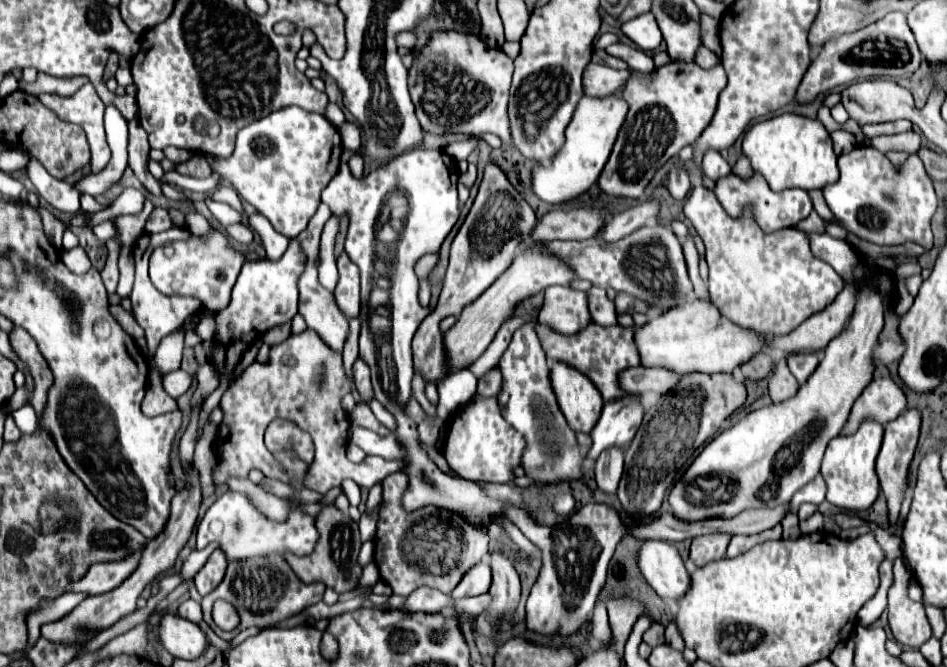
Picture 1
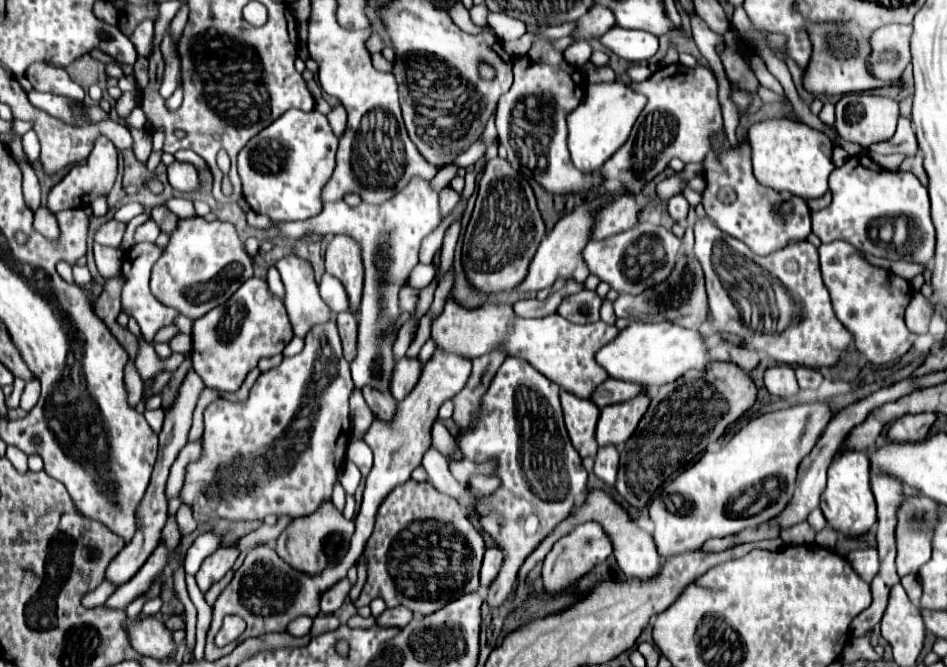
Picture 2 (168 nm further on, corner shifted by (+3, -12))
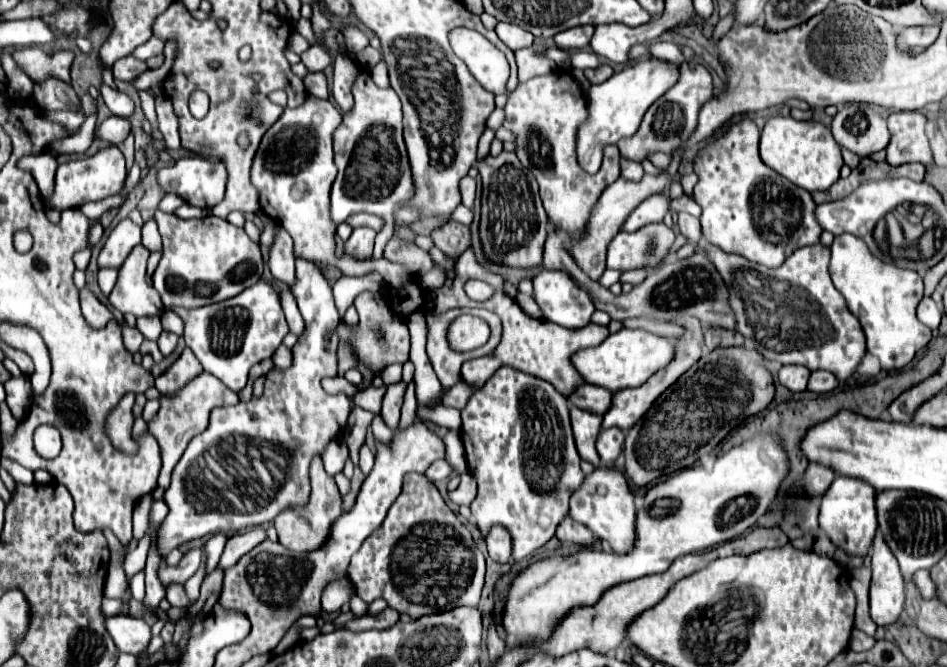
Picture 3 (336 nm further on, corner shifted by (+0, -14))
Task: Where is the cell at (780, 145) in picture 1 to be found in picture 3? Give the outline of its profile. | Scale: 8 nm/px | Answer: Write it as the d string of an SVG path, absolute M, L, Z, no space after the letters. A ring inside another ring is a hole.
M771 118L761 130L761 158L777 174L783 174L789 182L809 192L827 190L839 180L839 170L843 166L841 148L831 136L831 130L815 120L797 122L793 118Z

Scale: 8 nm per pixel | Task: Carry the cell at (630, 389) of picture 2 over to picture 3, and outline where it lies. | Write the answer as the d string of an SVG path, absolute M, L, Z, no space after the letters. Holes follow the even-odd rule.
M581 384L577 386L569 396L569 404L573 406L579 406L581 410L587 410L587 412L593 412L593 414L599 414L603 416L605 410L609 410L611 406L611 392L607 392L605 388L601 386L593 386L593 384Z

